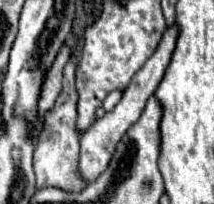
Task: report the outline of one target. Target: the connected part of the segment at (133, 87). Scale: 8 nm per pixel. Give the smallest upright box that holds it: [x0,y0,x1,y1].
[79,26,175,182]

